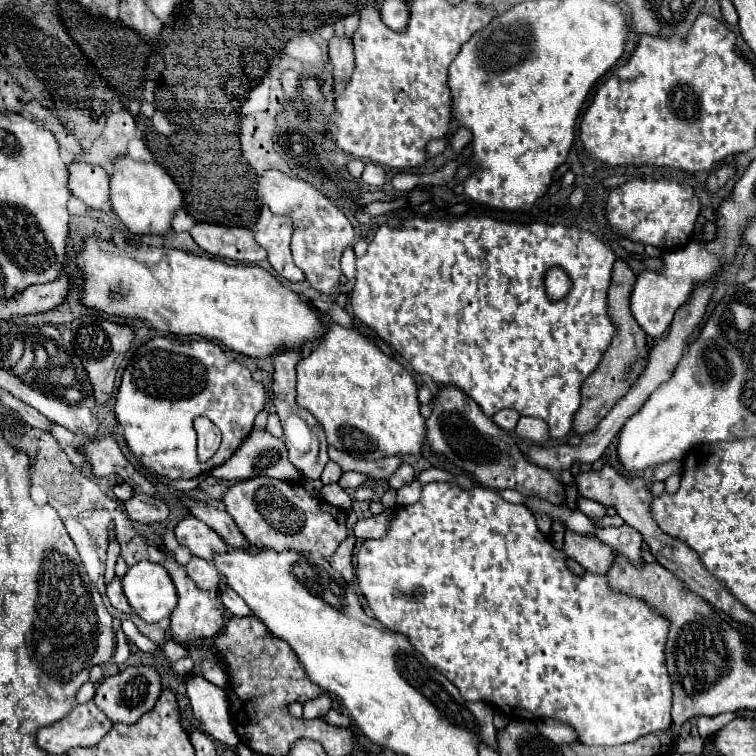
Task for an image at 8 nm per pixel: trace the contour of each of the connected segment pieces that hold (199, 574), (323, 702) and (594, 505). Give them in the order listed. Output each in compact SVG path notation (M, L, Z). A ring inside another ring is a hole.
M193 557L187 565L187 575L195 581L195 585L199 589L217 589L217 583L219 583L219 571L213 563L205 561L205 559L199 559L199 557Z
M321 695L321 697L311 699L303 705L303 717L305 719L317 719L317 717L323 717L329 709L331 709L329 695Z
M579 497L577 503L579 503L579 509L581 509L587 517L591 517L591 519L603 519L603 517L607 517L607 507L601 505L601 503L597 503L597 501L589 501L589 499Z

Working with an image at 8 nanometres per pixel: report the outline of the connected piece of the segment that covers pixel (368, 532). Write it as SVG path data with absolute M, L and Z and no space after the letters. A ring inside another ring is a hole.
M387 509L381 515L373 515L369 519L357 521L353 535L357 539L381 539L381 537L387 535L391 521L393 521L393 509Z

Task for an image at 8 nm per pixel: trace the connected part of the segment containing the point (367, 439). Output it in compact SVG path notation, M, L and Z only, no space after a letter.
M331 323L323 341L309 357L297 363L297 405L315 415L331 447L349 453L353 459L379 461L393 455L415 455L421 451L425 443L425 419L419 413L421 403L417 399L417 391L419 383L401 363L381 353L381 349L359 331L345 329L337 323Z

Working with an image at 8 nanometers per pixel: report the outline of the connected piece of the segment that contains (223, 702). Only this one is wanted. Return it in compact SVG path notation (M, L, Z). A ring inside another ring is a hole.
M203 677L187 679L187 697L191 703L191 715L199 721L203 733L225 745L237 745L239 737L231 723L229 695L225 689L209 683Z

